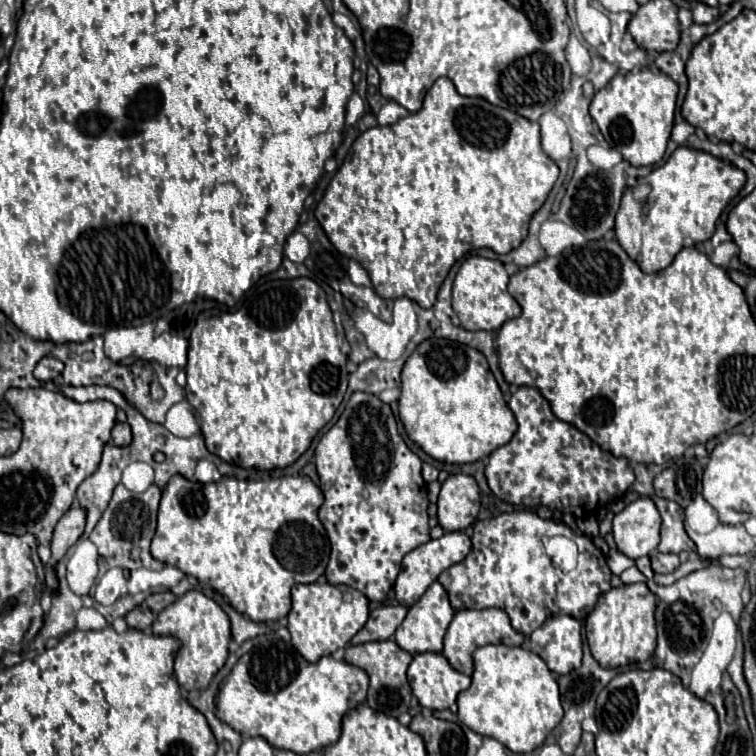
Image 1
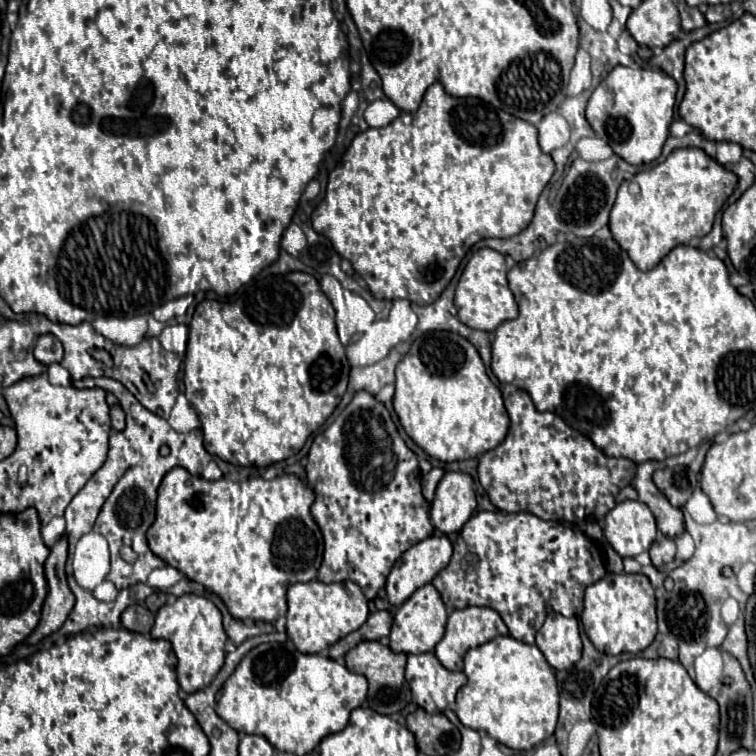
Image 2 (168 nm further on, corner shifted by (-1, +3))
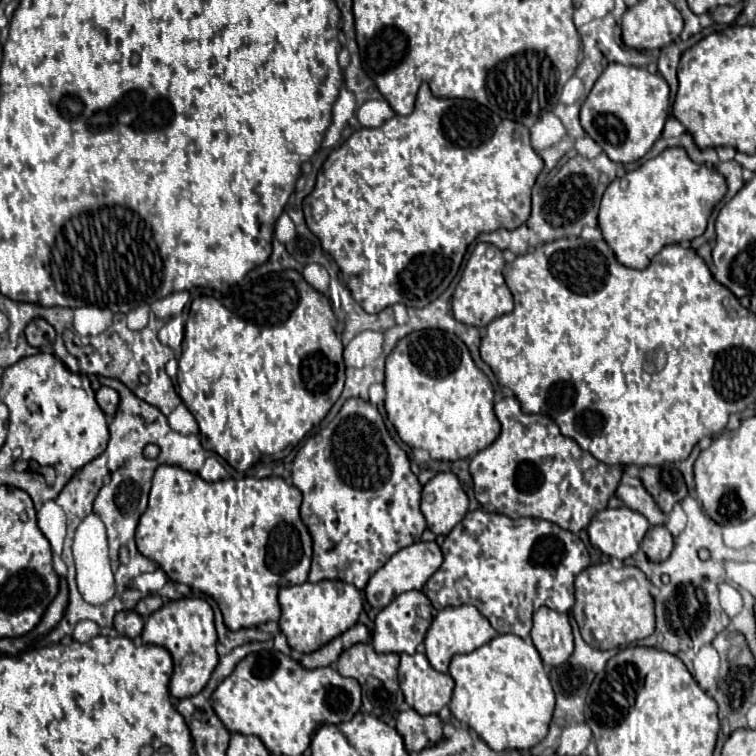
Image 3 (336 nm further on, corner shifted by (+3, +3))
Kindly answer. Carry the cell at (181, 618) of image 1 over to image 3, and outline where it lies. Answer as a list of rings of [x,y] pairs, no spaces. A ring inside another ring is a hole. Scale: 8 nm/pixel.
[[[181,597],[177,601],[163,605],[159,611],[155,611],[145,621],[141,637],[143,637],[143,643],[161,645],[171,653],[175,665],[173,665],[173,675],[169,681],[169,693],[173,697],[177,697],[177,699],[193,697],[207,685],[219,657],[215,651],[217,633],[215,633],[215,625],[213,625],[213,611],[205,599]]]

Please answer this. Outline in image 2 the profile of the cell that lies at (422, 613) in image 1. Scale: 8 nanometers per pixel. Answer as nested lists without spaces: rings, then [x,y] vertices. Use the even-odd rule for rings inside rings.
[[[427,583],[423,587],[419,587],[411,599],[407,599],[399,611],[395,613],[393,619],[393,627],[391,627],[391,643],[389,647],[397,653],[427,653],[433,651],[435,645],[441,641],[443,633],[445,633],[445,623],[447,623],[447,609],[443,599],[439,597],[439,591]]]

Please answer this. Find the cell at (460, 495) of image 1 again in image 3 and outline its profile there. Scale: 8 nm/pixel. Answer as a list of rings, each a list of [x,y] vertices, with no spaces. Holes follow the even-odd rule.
[[[451,471],[437,473],[421,493],[421,513],[435,535],[447,535],[467,513],[469,499]]]

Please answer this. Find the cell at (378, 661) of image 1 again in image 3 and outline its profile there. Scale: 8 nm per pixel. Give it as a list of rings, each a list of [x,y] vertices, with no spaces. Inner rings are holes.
[[[357,643],[351,649],[343,651],[339,657],[339,673],[343,677],[353,677],[361,683],[363,689],[363,707],[373,715],[397,713],[403,703],[403,693],[397,681],[399,655],[397,653],[377,653],[371,643]]]

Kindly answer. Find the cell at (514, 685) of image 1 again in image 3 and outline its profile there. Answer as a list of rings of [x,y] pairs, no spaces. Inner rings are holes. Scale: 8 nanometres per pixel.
[[[495,635],[479,649],[455,655],[449,665],[455,681],[449,703],[457,721],[469,725],[493,749],[531,749],[549,731],[555,693],[535,645],[517,635]]]

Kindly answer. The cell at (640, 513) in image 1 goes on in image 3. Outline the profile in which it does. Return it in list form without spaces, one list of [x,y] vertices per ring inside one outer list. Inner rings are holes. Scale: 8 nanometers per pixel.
[[[603,509],[595,513],[587,527],[589,541],[595,549],[611,559],[625,561],[639,551],[639,543],[649,529],[649,521],[627,509]]]

